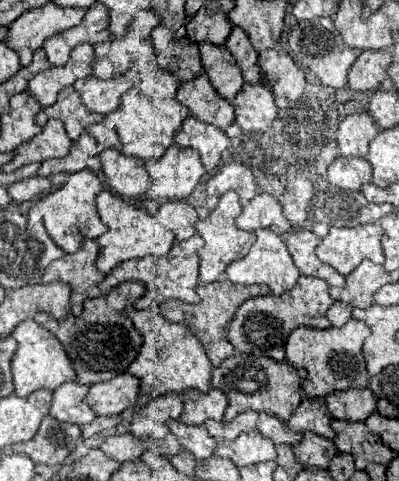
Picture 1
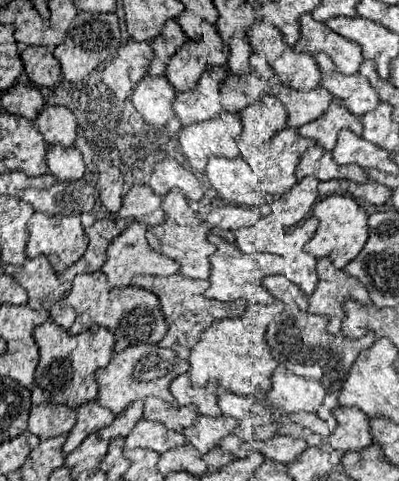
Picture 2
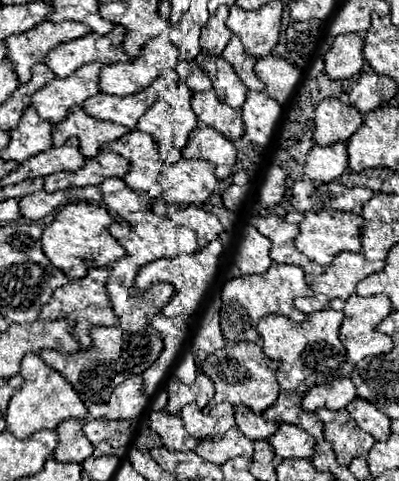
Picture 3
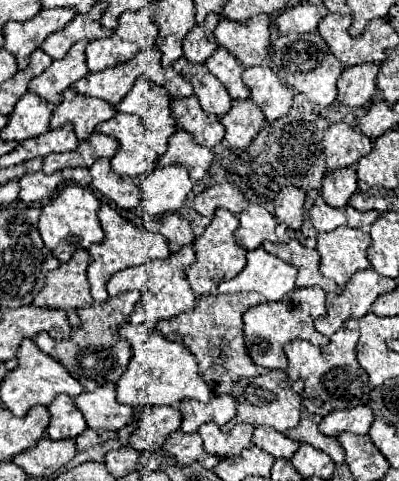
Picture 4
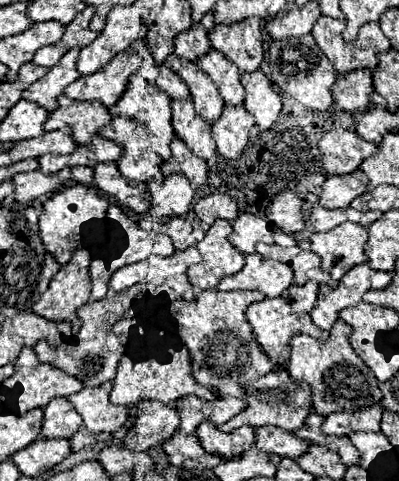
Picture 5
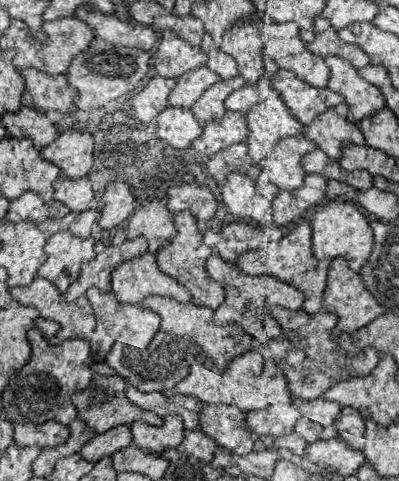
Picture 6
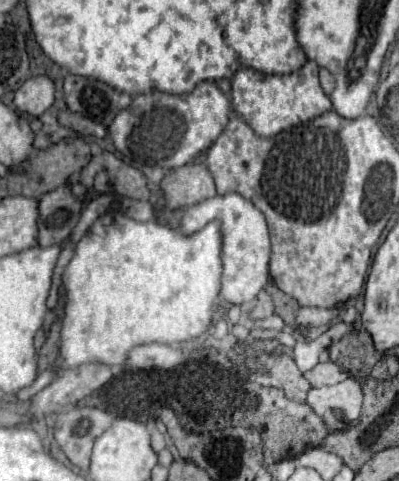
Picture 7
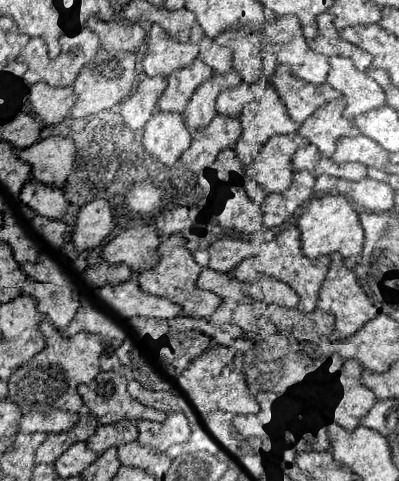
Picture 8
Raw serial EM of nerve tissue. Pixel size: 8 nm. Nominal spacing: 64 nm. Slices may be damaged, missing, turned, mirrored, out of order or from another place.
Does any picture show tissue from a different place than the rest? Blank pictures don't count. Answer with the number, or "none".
7

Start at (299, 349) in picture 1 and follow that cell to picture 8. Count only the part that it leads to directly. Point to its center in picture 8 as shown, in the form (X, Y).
(48, 382)

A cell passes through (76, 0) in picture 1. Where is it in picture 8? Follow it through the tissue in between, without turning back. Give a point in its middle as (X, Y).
(352, 7)

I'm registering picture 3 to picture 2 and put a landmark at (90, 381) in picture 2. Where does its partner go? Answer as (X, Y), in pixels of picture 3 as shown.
(283, 368)

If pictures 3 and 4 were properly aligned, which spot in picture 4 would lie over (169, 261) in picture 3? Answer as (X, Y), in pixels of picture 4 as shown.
(136, 268)

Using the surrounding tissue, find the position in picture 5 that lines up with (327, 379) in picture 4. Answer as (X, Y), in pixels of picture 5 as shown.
(329, 374)

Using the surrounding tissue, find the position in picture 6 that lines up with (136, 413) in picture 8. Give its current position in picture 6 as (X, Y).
(128, 419)

